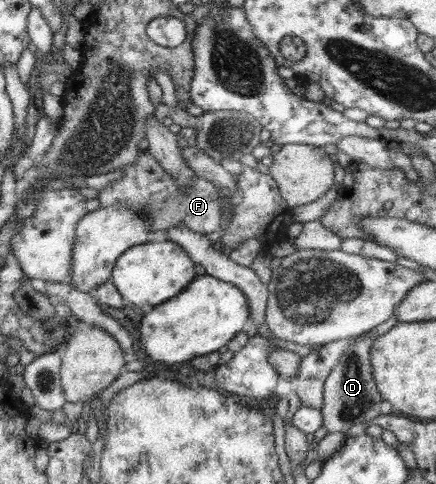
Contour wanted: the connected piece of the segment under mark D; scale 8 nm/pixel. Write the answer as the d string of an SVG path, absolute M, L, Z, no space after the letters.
M359 336L357 340L345 350L339 358L339 362L327 376L323 389L323 407L320 412L323 414L323 425L327 428L327 434L335 431L346 431L355 423L363 423L379 417L381 414L381 403L383 398L377 390L377 384L371 374L371 343L375 343L373 336Z

